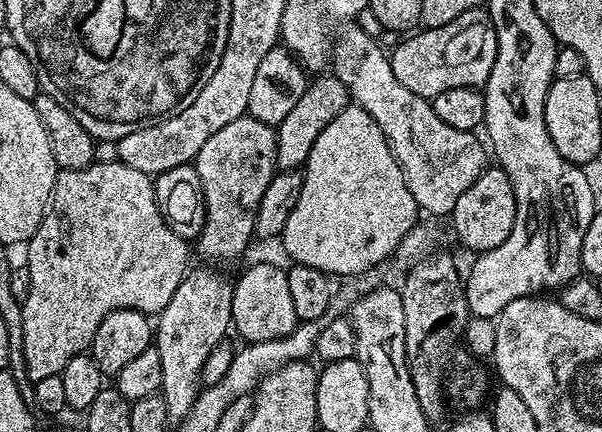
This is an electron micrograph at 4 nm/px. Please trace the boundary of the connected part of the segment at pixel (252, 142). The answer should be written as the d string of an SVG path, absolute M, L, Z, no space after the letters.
M251 117L236 118L231 120L231 124L225 125L223 128L219 128L219 132L215 132L215 136L211 136L211 140L207 140L207 144L203 144L203 148L199 148L195 159L195 165L199 172L199 180L201 181L201 187L203 188L203 194L205 196L205 223L203 224L203 232L195 240L195 250L202 254L205 258L210 258L210 263L221 264L217 262L233 262L245 249L249 246L249 241L254 241L255 235L253 233L253 225L257 219L257 209L259 208L259 202L263 200L263 192L267 192L267 184L271 184L274 174L277 173L277 132L274 127L263 124L259 120L255 120Z

